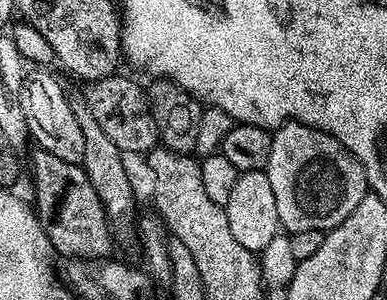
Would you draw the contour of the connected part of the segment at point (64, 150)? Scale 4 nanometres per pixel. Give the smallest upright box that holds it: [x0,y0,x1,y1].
[19,68,85,163]

